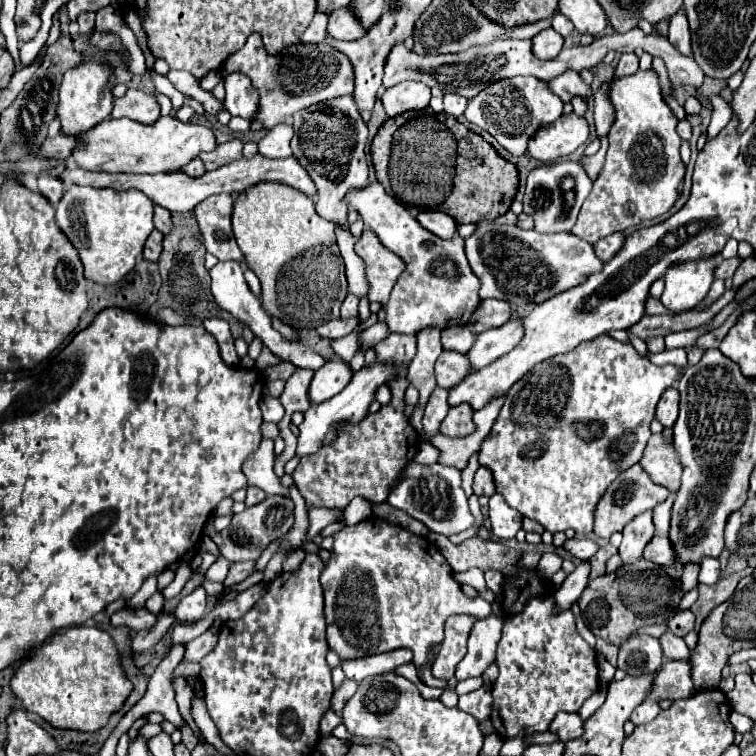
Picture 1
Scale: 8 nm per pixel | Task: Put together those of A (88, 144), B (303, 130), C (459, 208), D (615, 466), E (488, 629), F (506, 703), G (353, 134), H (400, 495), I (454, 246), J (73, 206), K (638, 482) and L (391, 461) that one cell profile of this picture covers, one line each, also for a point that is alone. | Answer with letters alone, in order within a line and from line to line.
A
B G
C
D
E
F
H
I
J
K
L

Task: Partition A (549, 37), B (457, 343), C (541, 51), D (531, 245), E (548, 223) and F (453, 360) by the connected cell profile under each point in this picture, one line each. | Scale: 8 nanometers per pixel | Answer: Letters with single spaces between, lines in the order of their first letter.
A C
B
D
E
F

